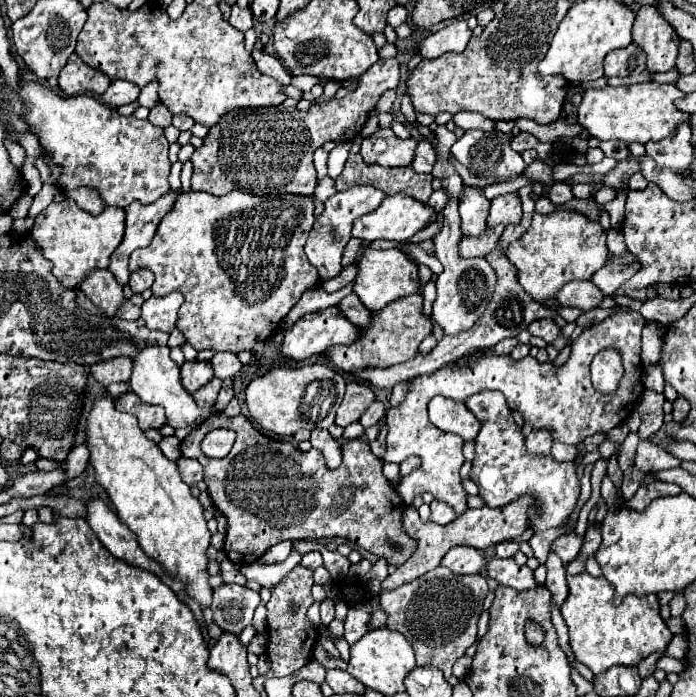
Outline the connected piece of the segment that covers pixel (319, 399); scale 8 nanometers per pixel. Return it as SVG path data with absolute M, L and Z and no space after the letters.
M325 363L303 365L297 369L277 367L263 377L253 379L245 389L245 403L251 417L267 431L289 437L299 429L313 431L315 427L329 429L335 419L335 411L343 401L345 379L339 371Z

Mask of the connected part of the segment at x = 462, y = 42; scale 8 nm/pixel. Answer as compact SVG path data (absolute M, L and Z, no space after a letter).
M453 21L451 25L439 29L437 33L429 35L427 39L421 41L419 45L419 53L425 57L425 59L435 59L443 53L449 53L449 51L455 51L455 53L461 53L465 51L469 39L471 39L473 31L469 29L467 21Z

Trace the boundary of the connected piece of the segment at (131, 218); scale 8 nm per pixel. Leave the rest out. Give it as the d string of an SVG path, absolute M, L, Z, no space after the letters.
M169 191L165 193L165 197L159 197L157 201L149 205L141 205L141 201L133 201L133 205L125 207L125 213L127 213L125 237L121 245L117 247L117 251L111 255L111 263L109 263L109 271L117 277L121 285L127 283L125 281L127 279L127 257L135 249L147 247L151 243L151 239L155 237L157 225L161 223L165 213L173 209L179 195L181 191Z

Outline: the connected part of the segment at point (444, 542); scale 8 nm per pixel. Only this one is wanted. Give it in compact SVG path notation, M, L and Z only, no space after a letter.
M519 497L517 501L513 501L513 503L505 505L505 507L499 507L499 509L491 509L491 507L467 509L467 513L463 513L461 517L451 521L449 525L437 525L433 521L423 523L419 519L419 515L417 515L417 509L407 507L403 511L403 527L405 527L405 533L411 539L417 541L417 549L403 565L397 567L395 573L387 575L387 579L381 583L381 591L401 587L401 585L425 575L427 571L435 569L441 563L441 559L445 557L445 553L455 545L471 545L471 547L477 547L477 549L487 549L489 545L497 545L497 543L521 537L525 533L525 529L529 527L527 511L529 511L531 503L533 503L531 497Z

